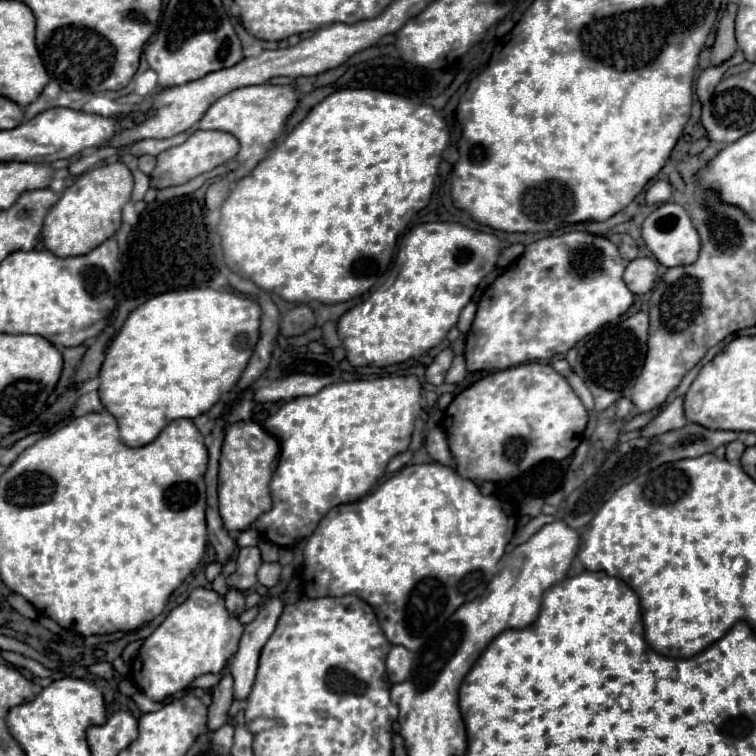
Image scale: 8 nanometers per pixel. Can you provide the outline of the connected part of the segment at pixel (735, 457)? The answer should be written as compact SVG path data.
M740 440L730 442L730 446L726 446L726 460L734 462L734 464L740 464L740 458L742 458L744 450L746 450L746 446Z

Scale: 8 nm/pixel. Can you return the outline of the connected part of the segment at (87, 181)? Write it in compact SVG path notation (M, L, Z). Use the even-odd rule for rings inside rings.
M120 160L84 172L70 188L64 190L60 200L46 214L42 228L46 250L60 258L80 256L98 248L106 238L112 238L120 228L122 208L130 200L132 186L132 172Z

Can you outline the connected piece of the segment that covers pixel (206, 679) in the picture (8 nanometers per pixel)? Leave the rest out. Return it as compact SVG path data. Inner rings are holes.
M208 673L194 680L194 682L192 682L192 684L190 684L190 686L187 687L187 689L201 688L204 690L209 690L215 685L217 685L220 679L221 679L221 675Z

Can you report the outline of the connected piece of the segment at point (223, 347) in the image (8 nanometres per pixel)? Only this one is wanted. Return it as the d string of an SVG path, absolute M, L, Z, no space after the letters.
M190 288L158 294L140 304L126 318L122 330L108 348L100 370L100 400L116 418L120 438L126 446L138 448L150 444L162 428L178 418L196 418L208 412L240 378L252 348L258 342L260 306L234 292L214 288Z

